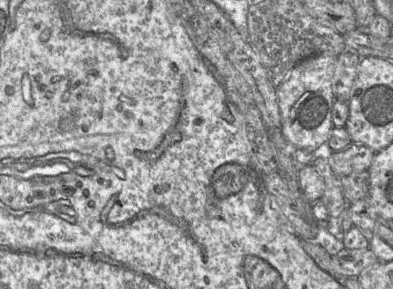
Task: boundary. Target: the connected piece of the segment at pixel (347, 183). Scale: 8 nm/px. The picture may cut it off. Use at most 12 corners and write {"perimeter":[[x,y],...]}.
{"perimeter":[[352,142],[328,159],[349,204],[368,196],[370,148]]}

